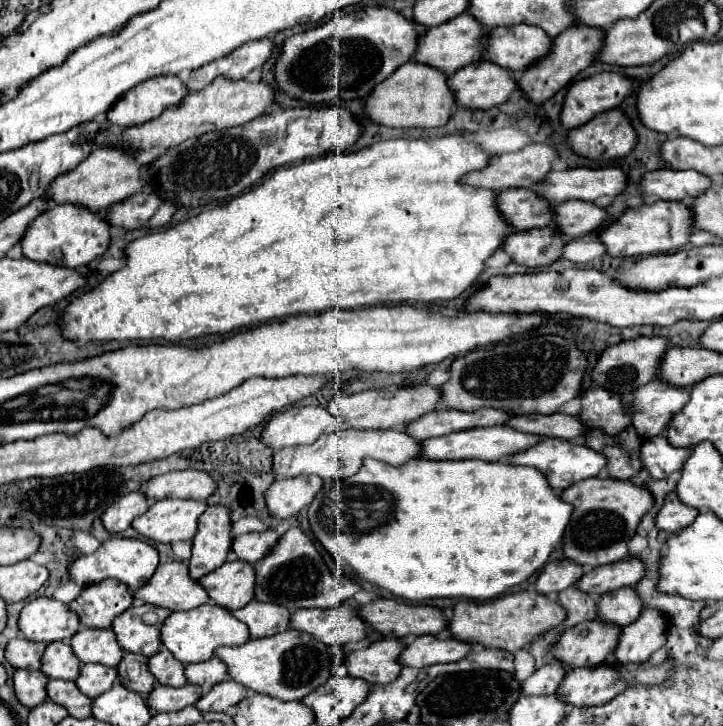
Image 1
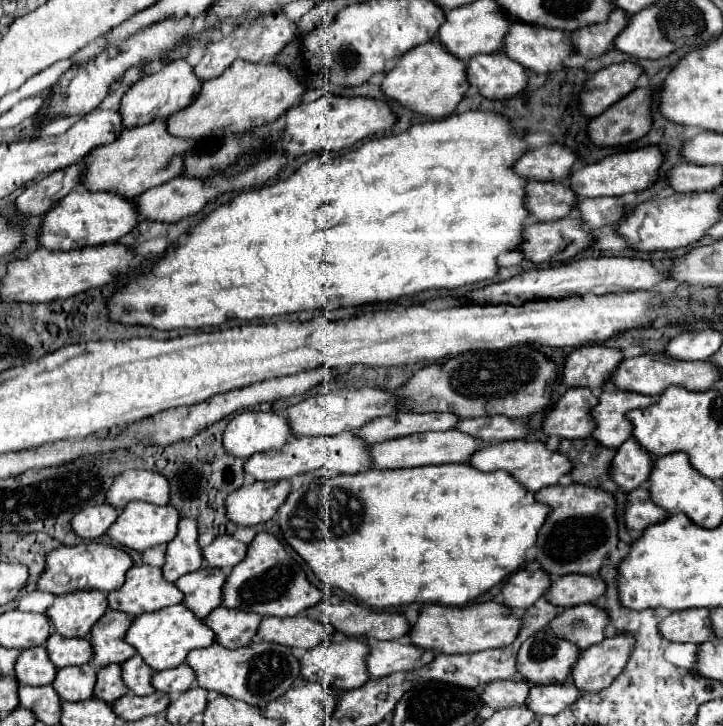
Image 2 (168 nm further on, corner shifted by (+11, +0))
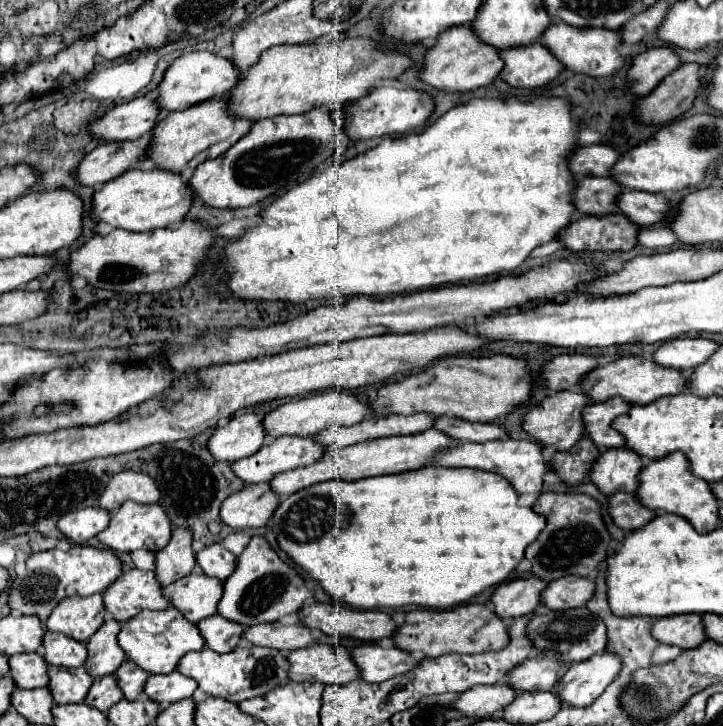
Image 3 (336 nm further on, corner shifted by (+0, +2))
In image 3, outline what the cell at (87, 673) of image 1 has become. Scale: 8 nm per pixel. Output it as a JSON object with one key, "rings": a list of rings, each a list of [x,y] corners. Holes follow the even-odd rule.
{"rings":[[[58,665],[48,667],[50,675],[50,691],[54,695],[54,703],[82,703],[94,679],[88,675],[86,667],[66,669]]]}

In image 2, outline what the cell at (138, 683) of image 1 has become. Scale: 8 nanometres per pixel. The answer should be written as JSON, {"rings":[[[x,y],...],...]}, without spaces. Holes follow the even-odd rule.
{"rings":[[[107,665],[97,673],[97,683],[93,689],[93,697],[101,699],[105,703],[117,701],[121,695],[125,695],[127,687],[121,681],[121,669],[119,665]]]}

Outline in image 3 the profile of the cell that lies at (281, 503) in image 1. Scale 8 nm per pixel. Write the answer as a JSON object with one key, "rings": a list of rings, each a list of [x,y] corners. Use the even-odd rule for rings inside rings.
{"rings":[[[258,483],[224,499],[224,505],[220,507],[220,517],[226,525],[230,525],[236,531],[250,527],[256,529],[268,523],[278,505],[280,495],[272,491],[270,483]]]}

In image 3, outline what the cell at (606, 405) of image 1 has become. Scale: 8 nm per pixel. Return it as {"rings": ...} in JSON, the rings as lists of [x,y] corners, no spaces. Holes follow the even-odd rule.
{"rings":[[[558,391],[546,397],[540,405],[534,405],[526,415],[522,427],[540,443],[540,445],[554,445],[558,451],[566,451],[576,445],[584,437],[584,419],[582,409],[590,405],[592,399],[582,391]]]}

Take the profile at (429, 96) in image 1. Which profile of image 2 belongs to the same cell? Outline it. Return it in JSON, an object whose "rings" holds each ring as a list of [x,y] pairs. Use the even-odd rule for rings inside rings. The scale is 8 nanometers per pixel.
{"rings":[[[427,41],[425,45],[417,45],[407,51],[399,59],[399,63],[383,77],[381,83],[387,99],[433,119],[451,115],[469,87],[471,85],[467,81],[467,63],[461,59],[453,59],[453,55],[449,55],[449,51],[441,47],[441,43],[433,41]]]}

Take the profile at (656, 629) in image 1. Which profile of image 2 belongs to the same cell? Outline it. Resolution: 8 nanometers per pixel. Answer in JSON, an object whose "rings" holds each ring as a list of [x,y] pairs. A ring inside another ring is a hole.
{"rings":[[[623,633],[607,637],[601,643],[581,651],[571,669],[573,685],[585,693],[599,693],[621,673],[631,651],[633,639]]]}

